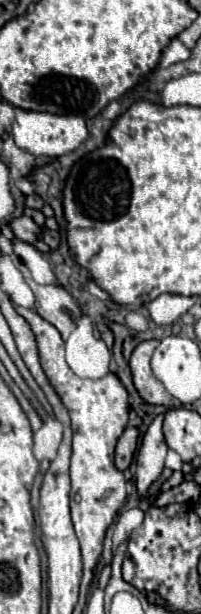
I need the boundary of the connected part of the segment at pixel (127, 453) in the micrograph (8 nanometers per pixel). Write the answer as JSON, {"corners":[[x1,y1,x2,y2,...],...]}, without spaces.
{"corners":[[128,427,116,443,116,467,120,471,126,471,130,467,136,447,138,447,138,429]]}

